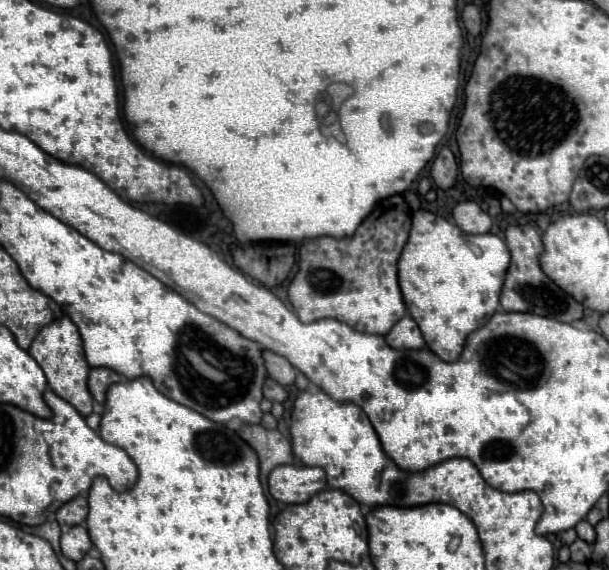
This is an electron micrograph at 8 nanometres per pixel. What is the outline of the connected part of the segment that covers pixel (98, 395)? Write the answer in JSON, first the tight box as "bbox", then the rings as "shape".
{"bbox":[89,367,119,403],"shape":[[[105,367],[91,369],[91,373],[89,373],[89,393],[93,393],[93,399],[97,403],[105,403],[105,391],[115,381],[119,381],[119,375],[115,371],[105,369]]]}

